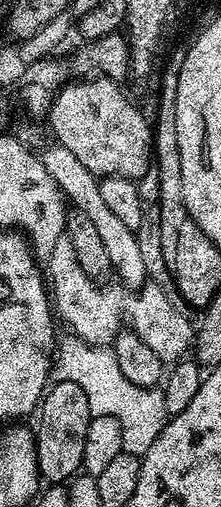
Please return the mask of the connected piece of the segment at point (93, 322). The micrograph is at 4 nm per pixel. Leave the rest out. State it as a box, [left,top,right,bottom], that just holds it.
[45,235,193,362]

